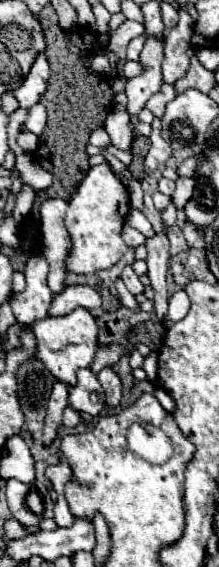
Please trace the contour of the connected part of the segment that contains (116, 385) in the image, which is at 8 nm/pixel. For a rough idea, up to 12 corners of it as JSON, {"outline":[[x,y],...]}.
{"outline":[[114,368],[98,374],[108,406],[120,404],[122,380]]}

